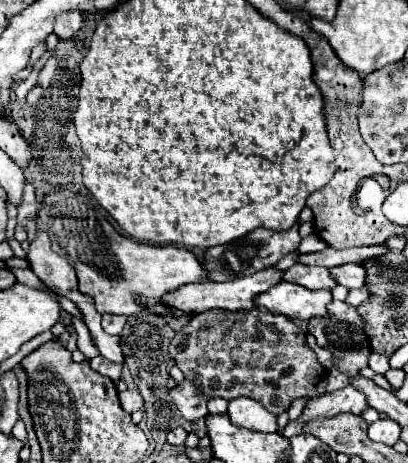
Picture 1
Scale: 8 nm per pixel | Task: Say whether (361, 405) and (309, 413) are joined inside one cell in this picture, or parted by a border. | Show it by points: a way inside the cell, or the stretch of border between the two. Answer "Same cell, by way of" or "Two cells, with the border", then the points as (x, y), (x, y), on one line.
Same cell, by way of (357, 402)

